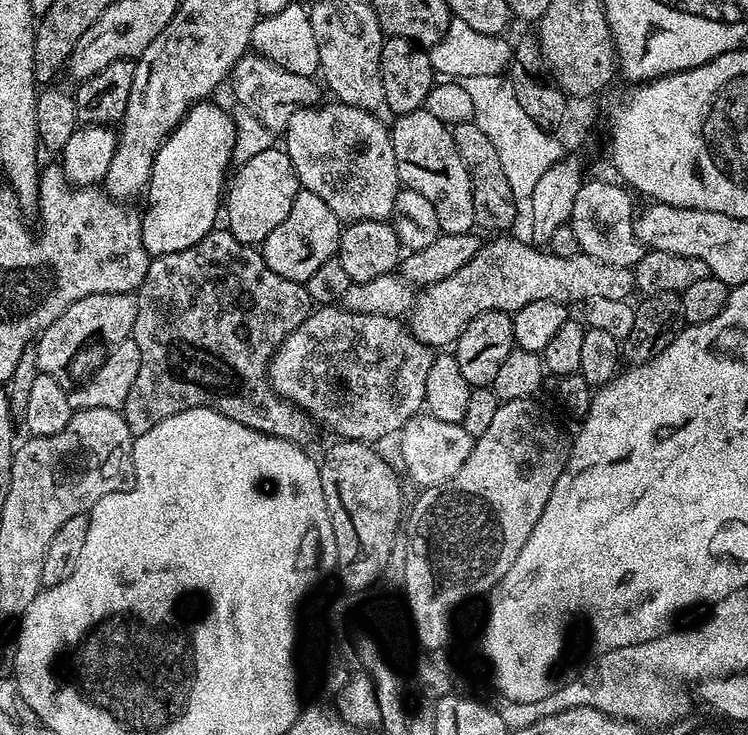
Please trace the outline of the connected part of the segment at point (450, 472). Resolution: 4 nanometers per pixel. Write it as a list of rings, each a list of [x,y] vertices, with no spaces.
[[[417,414],[404,423],[398,433],[400,440],[400,460],[406,471],[412,475],[421,489],[437,487],[446,483],[462,466],[472,453],[474,438],[464,429],[463,424],[451,424],[434,418],[431,414]]]

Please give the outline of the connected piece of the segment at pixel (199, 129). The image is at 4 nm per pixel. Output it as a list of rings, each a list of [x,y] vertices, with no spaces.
[[[213,102],[193,104],[185,114],[180,125],[172,131],[164,145],[158,150],[154,158],[152,176],[148,180],[146,197],[148,209],[142,212],[142,242],[146,250],[153,257],[164,254],[174,254],[202,242],[206,234],[210,234],[217,227],[216,215],[222,212],[222,185],[225,183],[224,171],[228,163],[233,163],[233,152],[236,142],[236,125],[233,117],[224,108],[219,108]]]

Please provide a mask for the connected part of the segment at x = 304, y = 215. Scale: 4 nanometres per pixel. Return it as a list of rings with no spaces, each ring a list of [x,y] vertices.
[[[300,191],[294,206],[290,206],[290,214],[286,214],[286,219],[264,239],[262,255],[266,266],[270,266],[274,274],[282,274],[282,278],[308,280],[322,262],[335,257],[336,247],[340,245],[341,227],[341,220],[330,206],[326,206],[326,202],[322,202],[322,198],[318,198],[318,194]]]

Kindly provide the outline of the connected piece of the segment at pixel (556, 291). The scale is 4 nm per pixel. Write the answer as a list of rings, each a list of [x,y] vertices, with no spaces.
[[[500,234],[489,242],[481,243],[478,254],[462,270],[450,274],[450,278],[442,278],[442,282],[429,284],[415,297],[410,313],[410,327],[414,338],[418,342],[427,344],[433,350],[444,350],[447,346],[455,345],[456,340],[462,334],[462,330],[478,314],[487,312],[506,312],[514,313],[526,302],[538,302],[539,300],[553,300],[565,306],[572,306],[575,300],[587,302],[599,296],[628,300],[631,292],[637,291],[636,273],[631,268],[622,266],[610,266],[598,262],[594,258],[583,254],[574,258],[558,258],[552,252],[541,250],[531,243],[523,244],[520,240],[515,240],[512,234]]]

